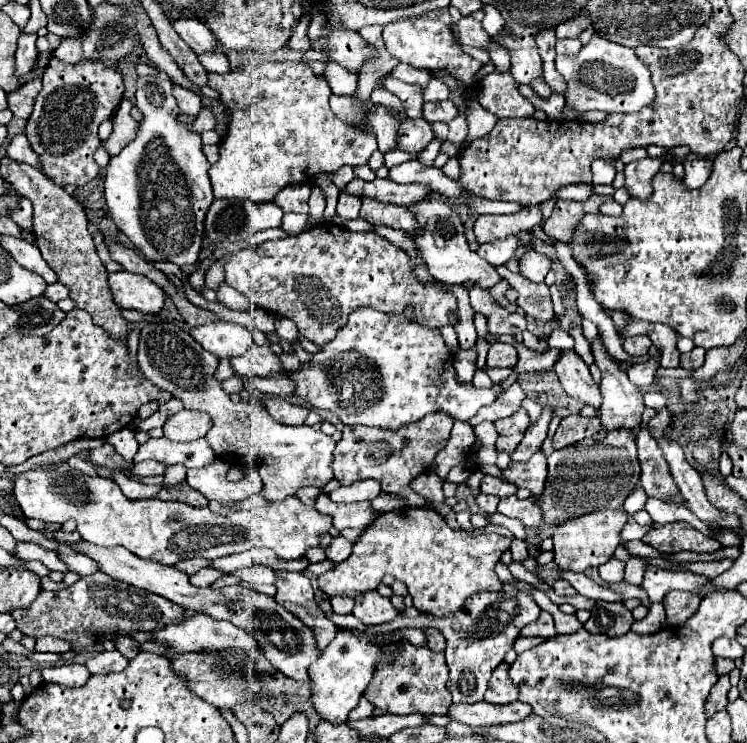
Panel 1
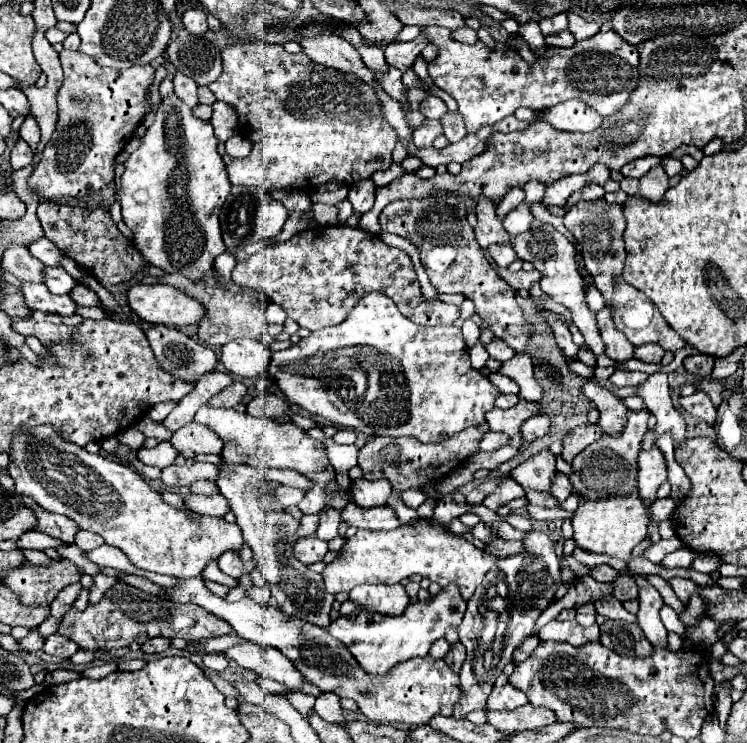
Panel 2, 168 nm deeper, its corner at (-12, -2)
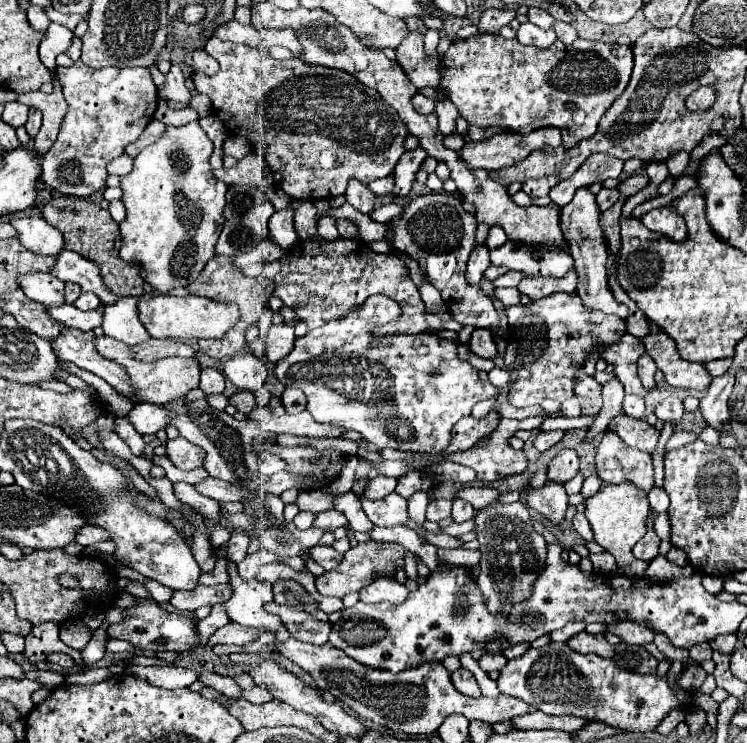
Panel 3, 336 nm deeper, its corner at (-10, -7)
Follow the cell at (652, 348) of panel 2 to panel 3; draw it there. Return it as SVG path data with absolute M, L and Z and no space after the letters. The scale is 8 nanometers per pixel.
M642 355L640 359L638 359L638 375L642 377L642 383L646 385L646 387L656 387L656 381L654 381L654 373L656 373L656 363L654 363L654 359L650 357L650 355Z

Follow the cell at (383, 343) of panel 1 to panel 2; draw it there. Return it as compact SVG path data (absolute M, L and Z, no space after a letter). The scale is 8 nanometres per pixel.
M384 292L364 294L344 322L316 330L298 344L274 352L268 372L290 402L310 414L328 418L328 422L336 426L352 428L368 436L410 436L434 444L464 428L482 424L486 412L494 408L494 402L500 396L500 390L488 376L470 366L468 346L464 344L460 328L418 326L402 316Z

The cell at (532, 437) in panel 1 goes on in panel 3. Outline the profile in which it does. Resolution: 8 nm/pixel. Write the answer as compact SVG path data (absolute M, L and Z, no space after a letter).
M546 481L540 489L526 489L526 503L552 523L560 523L568 509L568 495L560 483Z

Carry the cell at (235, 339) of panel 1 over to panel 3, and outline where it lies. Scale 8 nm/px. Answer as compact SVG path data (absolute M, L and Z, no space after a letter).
M254 353L234 355L224 363L224 375L244 391L256 391L264 385L268 367L262 359L258 359Z

